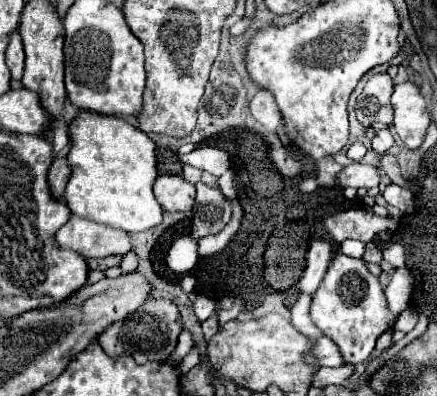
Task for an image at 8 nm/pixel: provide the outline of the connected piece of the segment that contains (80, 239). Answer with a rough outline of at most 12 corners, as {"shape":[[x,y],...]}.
{"shape":[[72,216],[56,232],[84,258],[124,256],[128,232]]}

